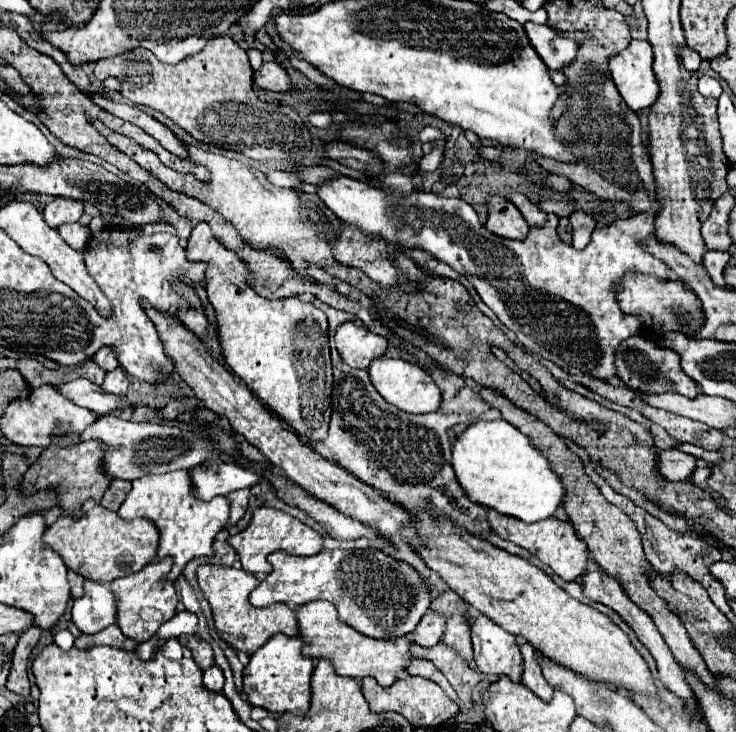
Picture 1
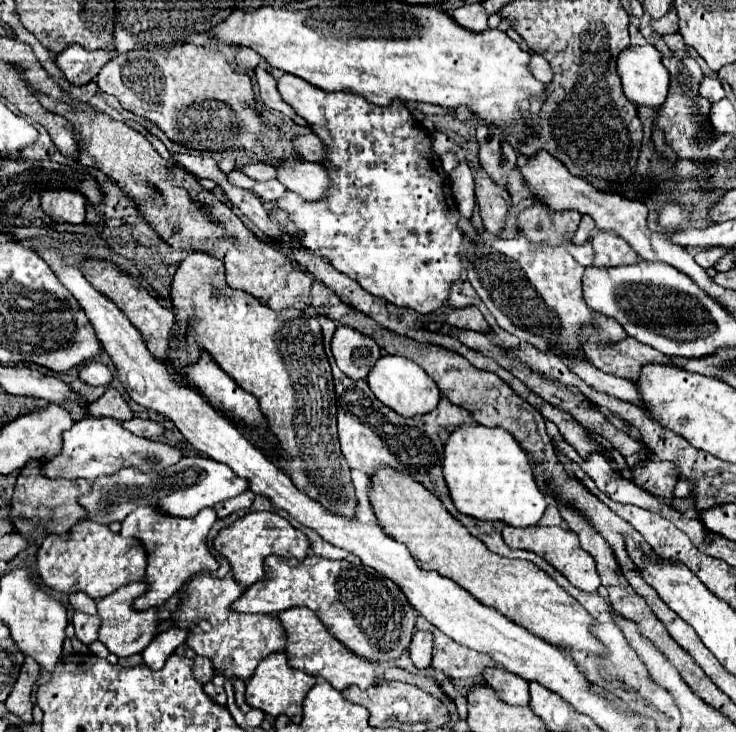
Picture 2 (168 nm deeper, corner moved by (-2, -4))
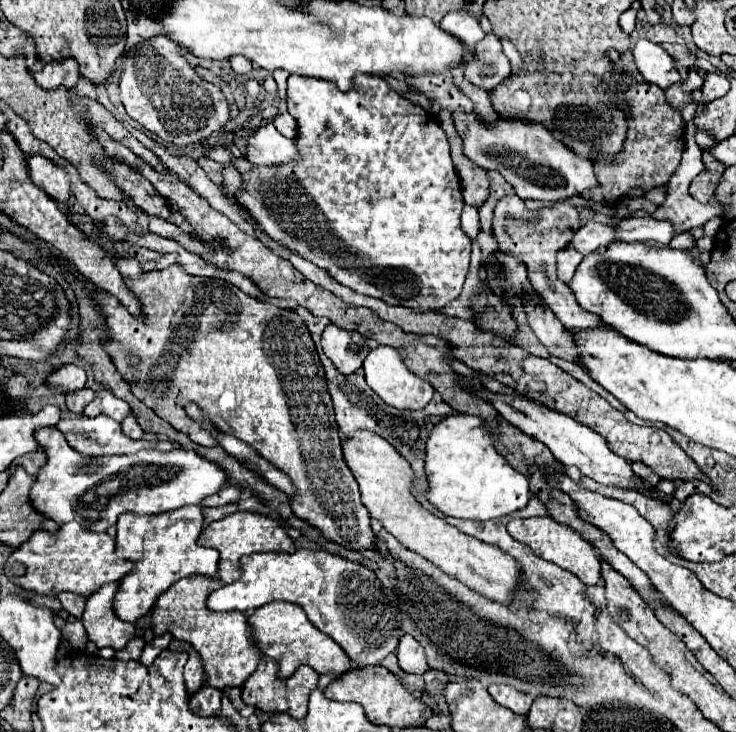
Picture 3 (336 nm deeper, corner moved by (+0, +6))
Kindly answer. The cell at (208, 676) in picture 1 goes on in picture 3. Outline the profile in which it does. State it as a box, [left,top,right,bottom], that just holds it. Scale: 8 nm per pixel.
[190,686,222,716]

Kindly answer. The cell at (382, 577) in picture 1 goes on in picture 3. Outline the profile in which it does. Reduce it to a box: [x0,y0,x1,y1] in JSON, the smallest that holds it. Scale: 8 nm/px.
[206,550,402,668]

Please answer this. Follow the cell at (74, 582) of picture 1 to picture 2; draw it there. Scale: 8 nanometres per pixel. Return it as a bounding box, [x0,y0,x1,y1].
[70,592,96,614]

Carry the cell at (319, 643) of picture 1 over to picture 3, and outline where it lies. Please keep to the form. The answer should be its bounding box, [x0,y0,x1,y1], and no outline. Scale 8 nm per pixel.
[248,602,352,680]

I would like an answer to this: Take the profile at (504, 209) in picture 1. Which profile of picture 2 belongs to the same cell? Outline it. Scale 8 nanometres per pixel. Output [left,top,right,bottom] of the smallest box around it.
[474,170,512,236]

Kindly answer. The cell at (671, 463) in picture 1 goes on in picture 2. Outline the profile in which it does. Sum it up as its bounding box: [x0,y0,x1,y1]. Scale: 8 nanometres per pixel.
[632,460,680,500]

